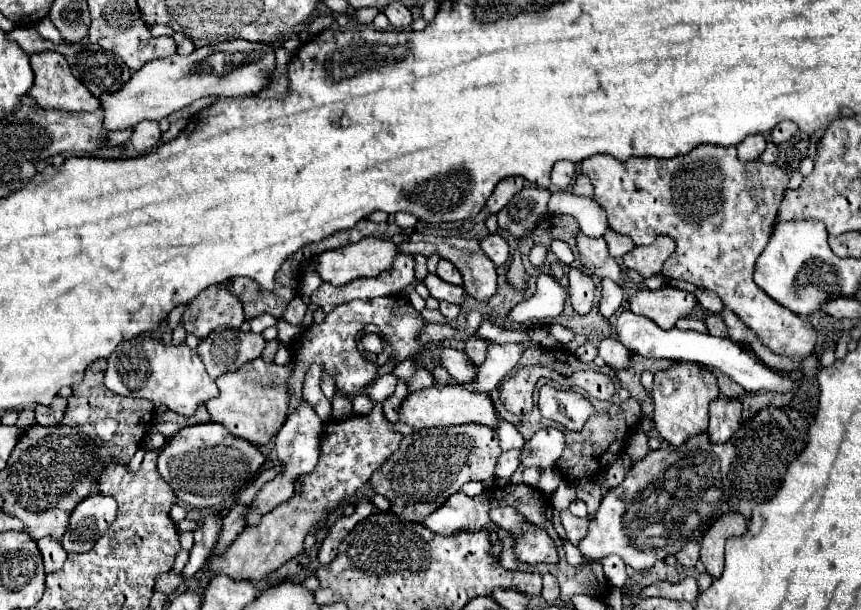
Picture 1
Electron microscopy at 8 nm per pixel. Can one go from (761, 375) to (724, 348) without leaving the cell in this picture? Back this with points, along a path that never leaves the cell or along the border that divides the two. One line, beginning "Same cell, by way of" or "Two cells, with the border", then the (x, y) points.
Same cell, by way of (740, 363)

